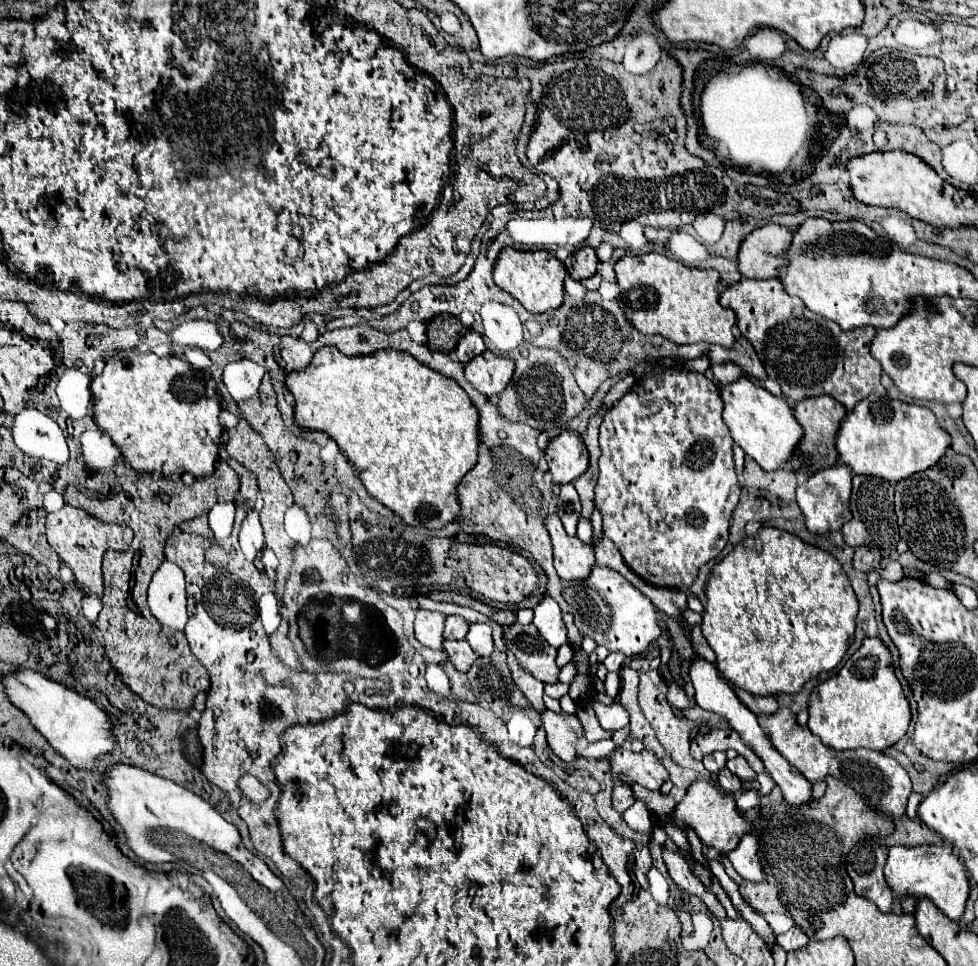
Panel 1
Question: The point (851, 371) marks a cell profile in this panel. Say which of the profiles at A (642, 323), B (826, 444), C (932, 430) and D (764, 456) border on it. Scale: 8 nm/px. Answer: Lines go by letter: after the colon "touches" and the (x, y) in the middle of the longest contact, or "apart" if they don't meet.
A: touches (728, 308)
B: touches (827, 395)
C: touches (867, 396)
D: touches (787, 399)

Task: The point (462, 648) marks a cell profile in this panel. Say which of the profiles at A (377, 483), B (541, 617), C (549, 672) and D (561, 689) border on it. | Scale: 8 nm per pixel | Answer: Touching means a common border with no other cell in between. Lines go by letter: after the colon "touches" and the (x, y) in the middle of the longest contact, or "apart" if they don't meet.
A: apart
B: apart
C: apart
D: apart

